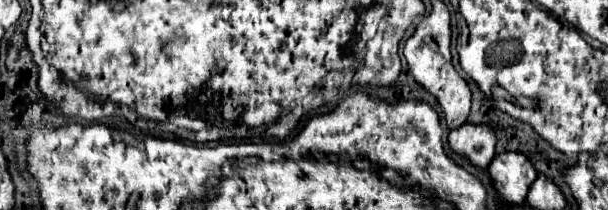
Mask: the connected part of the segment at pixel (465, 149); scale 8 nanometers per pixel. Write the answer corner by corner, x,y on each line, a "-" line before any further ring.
463,124
461,128
451,130
449,146
479,170
487,170
495,158
495,134
491,134
487,124

